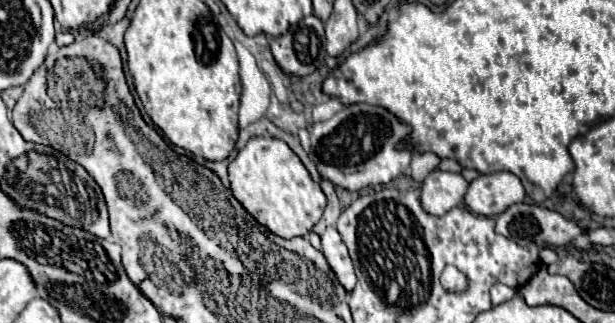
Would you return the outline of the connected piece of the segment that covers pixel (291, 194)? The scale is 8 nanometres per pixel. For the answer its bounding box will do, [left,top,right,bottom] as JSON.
[229,136,327,238]

